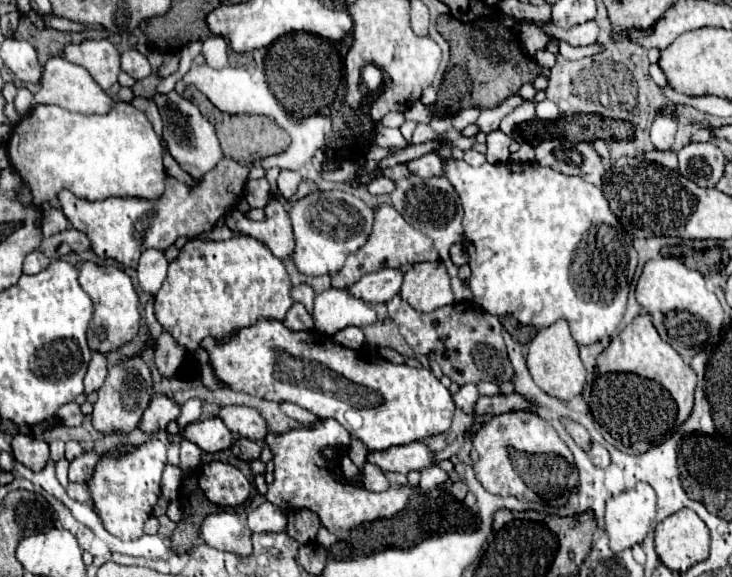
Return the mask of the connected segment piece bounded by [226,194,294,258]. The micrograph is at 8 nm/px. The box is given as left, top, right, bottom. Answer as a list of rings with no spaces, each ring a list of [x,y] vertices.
[[[274,194],[268,196],[264,206],[266,218],[262,222],[248,220],[238,210],[226,214],[226,224],[230,230],[254,236],[256,240],[264,242],[274,256],[288,258],[290,250],[294,250],[294,234],[290,230],[290,218],[286,210],[278,210],[278,198]]]

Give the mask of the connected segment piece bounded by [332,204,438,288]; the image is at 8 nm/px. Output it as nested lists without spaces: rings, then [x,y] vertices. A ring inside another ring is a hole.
[[[378,204],[374,208],[374,226],[364,246],[360,246],[354,254],[350,254],[344,262],[344,268],[332,276],[334,288],[350,288],[356,284],[364,274],[376,272],[380,268],[398,268],[416,262],[436,262],[438,252],[426,234],[414,230],[390,204]]]

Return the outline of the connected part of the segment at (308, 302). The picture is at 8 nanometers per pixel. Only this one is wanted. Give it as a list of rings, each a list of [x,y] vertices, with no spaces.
[[[300,284],[300,286],[292,286],[292,290],[290,290],[290,296],[296,300],[296,302],[302,302],[304,306],[306,306],[306,310],[308,312],[312,312],[312,302],[314,302],[314,290],[312,290],[312,286],[308,286],[308,284]]]

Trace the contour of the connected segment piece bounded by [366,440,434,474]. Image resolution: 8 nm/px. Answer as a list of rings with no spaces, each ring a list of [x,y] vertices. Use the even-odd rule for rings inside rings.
[[[416,440],[404,446],[392,446],[382,452],[370,452],[366,460],[378,464],[384,472],[408,474],[414,470],[414,460],[434,460],[434,454],[424,442]]]

